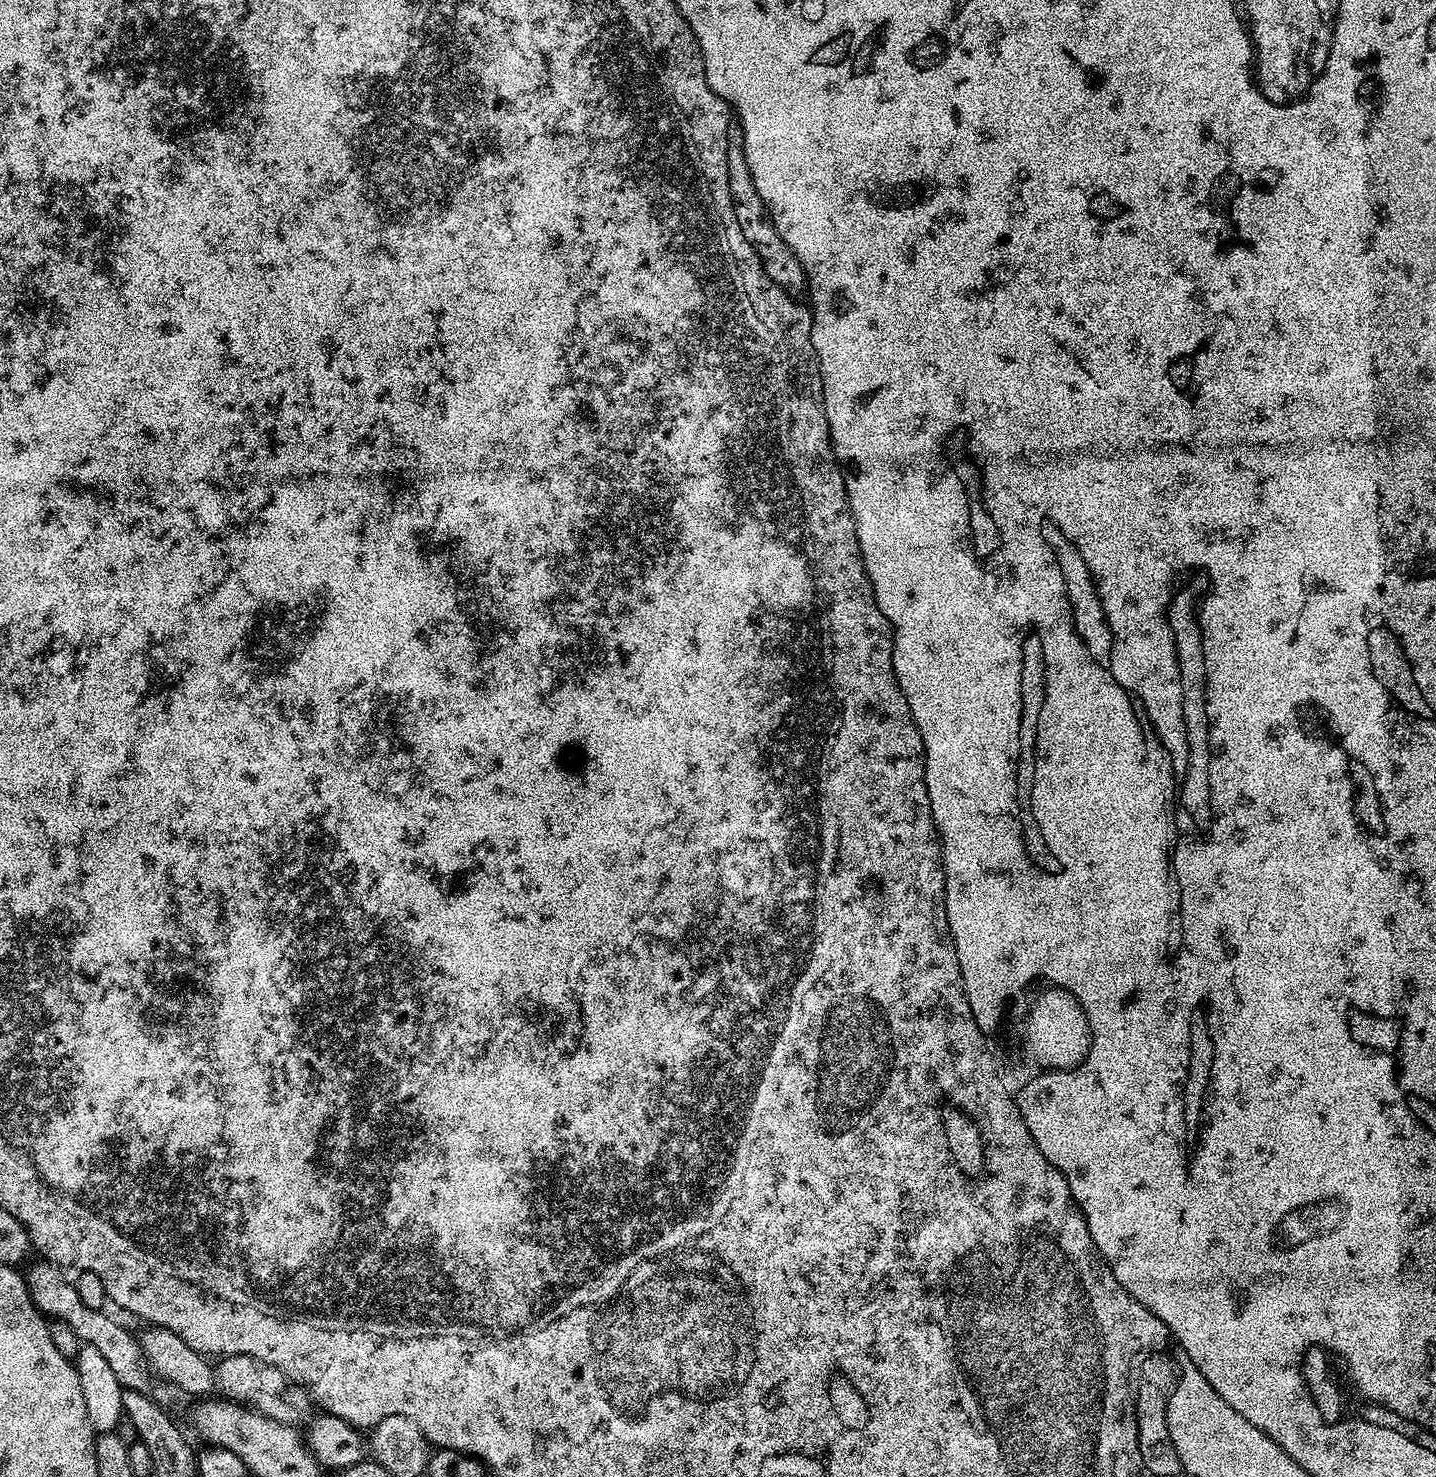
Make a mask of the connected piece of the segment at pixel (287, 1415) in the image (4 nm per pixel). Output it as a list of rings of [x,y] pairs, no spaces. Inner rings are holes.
[[[246,1354],[226,1356],[215,1365],[214,1373],[219,1395],[233,1404],[243,1405],[272,1420],[293,1426],[299,1425],[299,1420],[303,1421],[309,1415],[310,1397],[307,1388],[292,1383],[280,1370],[266,1362]]]

